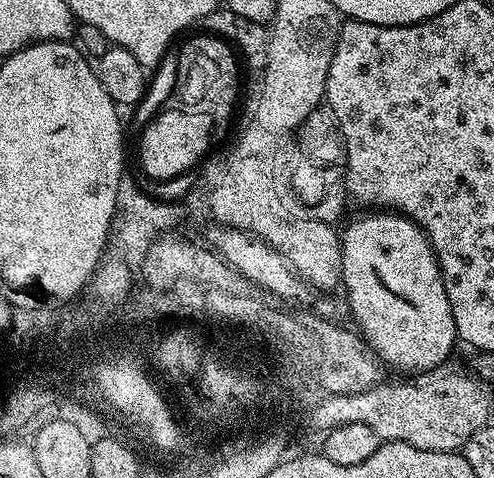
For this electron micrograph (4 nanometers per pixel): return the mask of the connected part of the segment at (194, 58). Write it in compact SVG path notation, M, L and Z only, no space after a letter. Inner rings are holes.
M200 35L198 37L190 38L180 49L178 53L178 61L176 63L176 91L178 93L178 97L180 99L179 104L186 109L190 109L194 112L206 114L210 117L212 121L215 123L215 130L217 132L224 131L228 127L228 121L230 119L230 115L234 109L234 96L238 93L238 65L234 62L234 57L236 59L235 52L233 48L229 45L229 47L220 39L216 37L210 37L208 35Z

